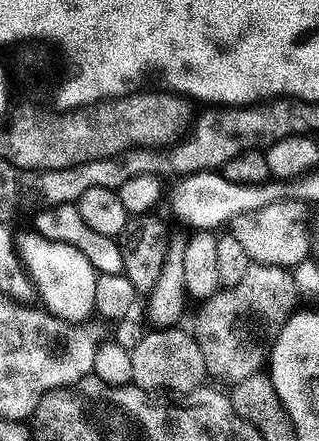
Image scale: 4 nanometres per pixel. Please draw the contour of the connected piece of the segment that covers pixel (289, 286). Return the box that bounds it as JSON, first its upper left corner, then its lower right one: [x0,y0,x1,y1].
[193,264,297,384]

